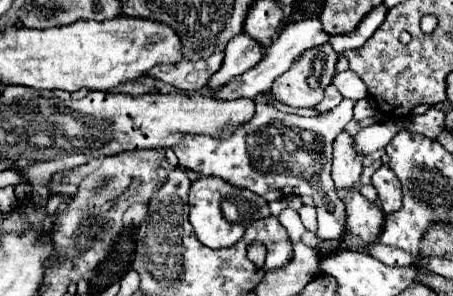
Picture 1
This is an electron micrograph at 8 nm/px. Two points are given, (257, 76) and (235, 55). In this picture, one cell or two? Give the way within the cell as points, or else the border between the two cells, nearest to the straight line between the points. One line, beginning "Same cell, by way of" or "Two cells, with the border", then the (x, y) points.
Two cells, with the border (212, 95), (213, 92), (228, 86), (236, 77), (255, 67), (263, 59), (264, 53)

